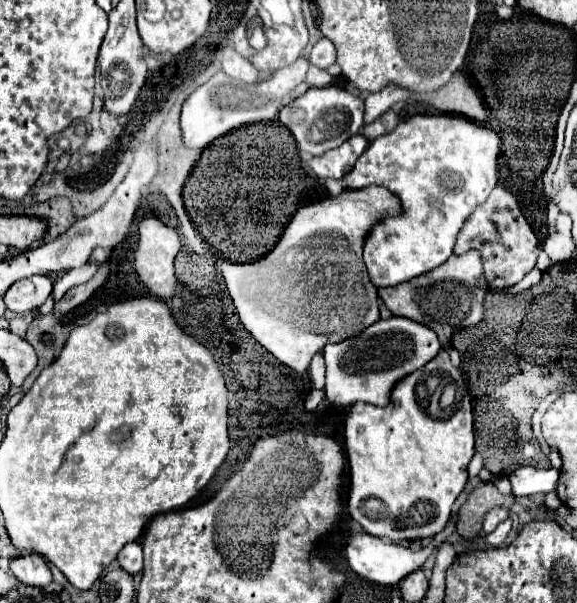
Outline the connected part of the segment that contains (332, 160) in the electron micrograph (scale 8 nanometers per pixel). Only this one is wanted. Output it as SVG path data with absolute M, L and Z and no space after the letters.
M353 135L349 141L345 141L345 145L323 155L311 155L307 151L301 151L299 147L297 149L303 168L309 176L341 179L353 169L357 157L367 149L367 143L369 141L363 135Z

